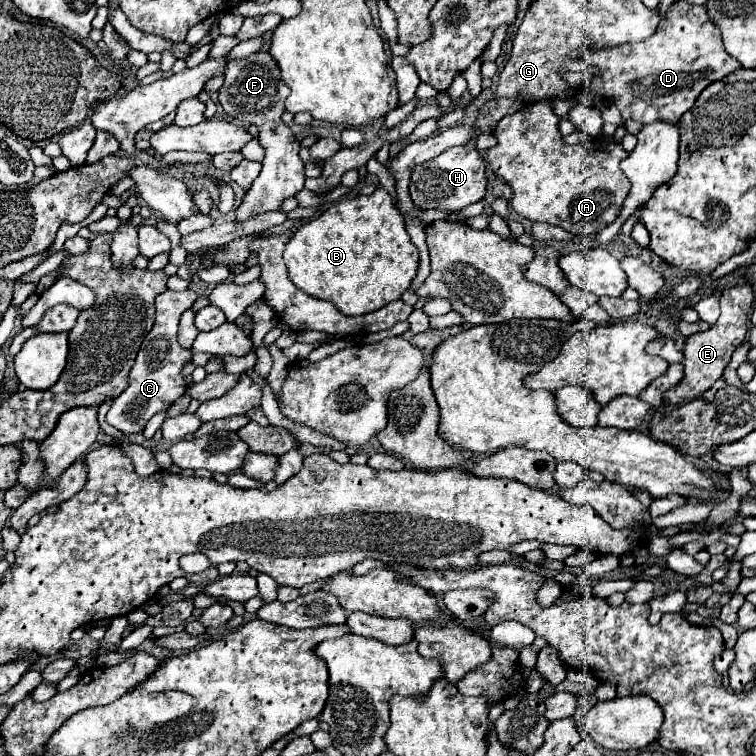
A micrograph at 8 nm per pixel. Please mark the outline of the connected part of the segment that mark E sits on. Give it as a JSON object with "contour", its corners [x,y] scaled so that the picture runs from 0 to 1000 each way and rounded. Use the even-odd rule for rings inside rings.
{"contour":[[[983,374],[967,382],[959,382],[951,393],[954,398],[954,417],[948,422],[946,430],[940,430],[935,438],[930,440],[919,440],[914,446],[909,446],[906,451],[906,499],[903,504],[885,515],[885,520],[880,520],[880,533],[882,536],[898,536],[903,533],[903,528],[925,528],[935,515],[940,515],[940,509],[956,496],[959,485],[967,478],[967,467],[985,451],[988,438],[991,438],[991,414],[996,406],[996,374]]]}

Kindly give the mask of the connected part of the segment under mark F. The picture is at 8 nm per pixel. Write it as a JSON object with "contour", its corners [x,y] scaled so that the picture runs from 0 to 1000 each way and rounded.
{"contour":[[[340,67],[324,78],[303,81],[298,89],[298,110],[290,118],[290,136],[300,152],[308,156],[319,155],[319,160],[340,165],[343,189],[351,197],[348,224],[335,239],[335,247],[324,255],[321,269],[311,276],[313,295],[321,295],[340,284],[369,279],[374,263],[401,250],[403,216],[396,210],[396,189],[385,171],[372,160],[372,152],[377,149],[374,134],[380,126],[382,115],[372,107],[366,83],[356,75],[353,67]]]}

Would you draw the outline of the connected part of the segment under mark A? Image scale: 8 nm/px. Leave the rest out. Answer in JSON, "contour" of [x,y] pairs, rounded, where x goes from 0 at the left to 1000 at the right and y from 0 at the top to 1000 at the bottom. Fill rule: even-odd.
{"contour":[[[710,134],[694,139],[689,147],[679,152],[668,152],[652,173],[657,192],[642,200],[642,213],[652,224],[657,234],[663,234],[679,253],[676,274],[681,282],[700,292],[716,292],[729,295],[737,300],[745,300],[747,306],[758,311],[787,311],[806,295],[811,295],[821,276],[824,266],[832,258],[835,239],[827,234],[827,229],[819,224],[819,216],[832,205],[821,189],[806,187],[795,197],[779,197],[776,192],[750,192],[737,171],[739,155],[729,144],[729,134]]]}

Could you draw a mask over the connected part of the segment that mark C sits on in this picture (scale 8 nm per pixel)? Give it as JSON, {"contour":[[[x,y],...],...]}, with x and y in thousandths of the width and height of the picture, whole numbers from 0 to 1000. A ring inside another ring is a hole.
{"contour":[[[221,382],[218,388],[208,390],[205,396],[205,430],[200,440],[189,448],[189,456],[181,467],[179,483],[171,493],[171,512],[152,525],[144,546],[142,546],[142,560],[157,567],[165,575],[173,573],[187,573],[192,567],[192,560],[210,544],[221,544],[221,538],[237,528],[245,520],[245,501],[239,496],[239,485],[253,475],[253,464],[237,459],[234,454],[234,435],[237,435],[237,422],[242,411],[247,411],[261,396],[261,388],[255,382],[245,385],[226,385]]]}

